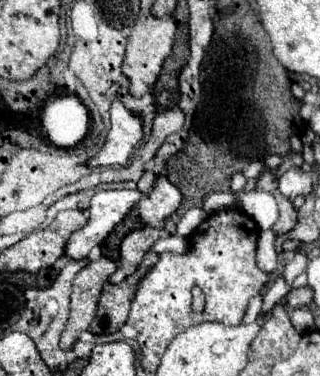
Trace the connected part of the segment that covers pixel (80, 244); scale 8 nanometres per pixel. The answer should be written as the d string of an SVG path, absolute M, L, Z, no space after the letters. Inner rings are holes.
M98 190L90 200L88 222L70 236L64 248L64 258L84 260L140 198L144 198L144 194L138 190Z

